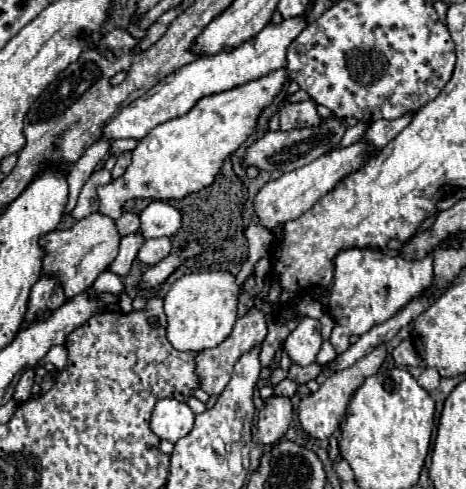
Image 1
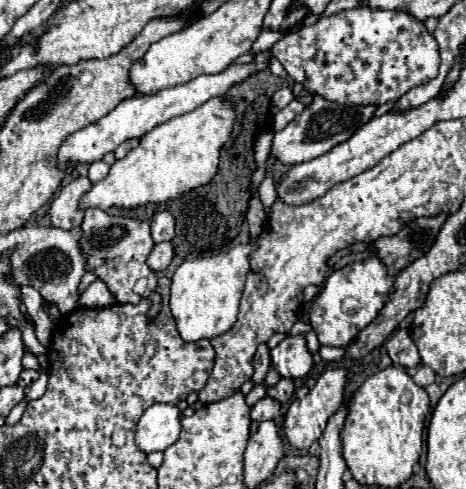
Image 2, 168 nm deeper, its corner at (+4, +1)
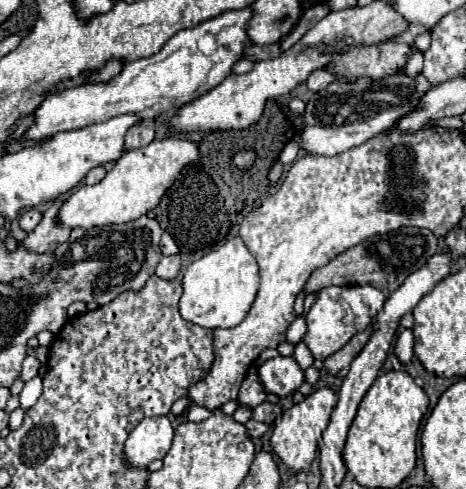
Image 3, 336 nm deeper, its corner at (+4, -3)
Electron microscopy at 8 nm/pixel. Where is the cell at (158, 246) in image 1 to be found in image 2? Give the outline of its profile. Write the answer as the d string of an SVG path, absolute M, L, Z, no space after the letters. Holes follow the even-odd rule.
M156 243L152 255L148 257L148 265L154 271L164 271L172 263L172 257L174 257L174 249L170 243Z

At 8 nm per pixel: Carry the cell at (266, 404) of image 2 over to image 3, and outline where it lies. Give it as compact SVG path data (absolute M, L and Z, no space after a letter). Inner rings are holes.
M250 419L250 421L246 423L246 427L248 427L248 433L250 433L250 437L252 437L252 439L258 439L258 437L262 437L262 435L268 431L268 427L270 427L270 425Z

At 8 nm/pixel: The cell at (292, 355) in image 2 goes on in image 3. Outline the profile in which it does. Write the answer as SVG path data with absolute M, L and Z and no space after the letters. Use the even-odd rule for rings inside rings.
M274 357L264 361L264 365L258 369L260 381L264 385L266 393L276 393L278 397L286 397L300 389L304 383L304 371L300 369L298 361L294 357Z

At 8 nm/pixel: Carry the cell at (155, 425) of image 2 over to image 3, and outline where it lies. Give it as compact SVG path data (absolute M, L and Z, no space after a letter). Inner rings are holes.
M148 417L128 435L124 453L134 467L148 467L150 461L162 459L172 445L174 429L168 417Z

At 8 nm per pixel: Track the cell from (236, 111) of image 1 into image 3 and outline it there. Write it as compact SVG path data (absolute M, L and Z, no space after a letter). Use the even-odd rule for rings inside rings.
M164 137L164 139L154 139L150 145L126 151L106 173L106 177L96 183L96 185L82 185L72 193L66 203L62 205L58 219L64 227L82 227L82 229L92 229L92 227L102 227L102 225L112 225L112 223L128 223L134 221L148 211L152 211L164 193L180 179L182 169L188 165L194 165L200 161L200 147L198 143L182 137Z

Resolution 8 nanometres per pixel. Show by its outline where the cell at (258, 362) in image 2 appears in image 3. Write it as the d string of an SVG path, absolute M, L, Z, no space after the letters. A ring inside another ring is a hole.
M252 365L248 369L248 375L240 387L240 395L238 395L238 403L240 405L248 405L248 407L256 407L262 401L266 401L266 391L262 387L260 375L258 375L258 367Z

